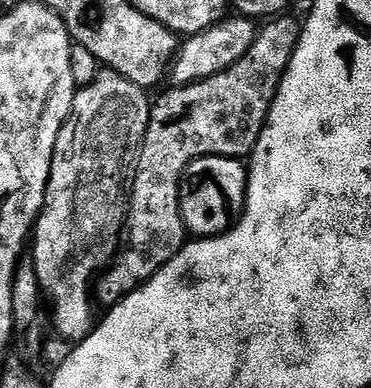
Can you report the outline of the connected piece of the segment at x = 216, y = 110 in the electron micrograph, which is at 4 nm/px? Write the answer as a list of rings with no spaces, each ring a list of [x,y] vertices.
[[[277,16],[265,21],[259,27],[258,36],[250,52],[246,52],[246,56],[242,56],[238,64],[201,82],[168,88],[157,102],[155,99],[152,106],[152,119],[148,121],[144,145],[140,147],[140,156],[134,167],[134,177],[130,182],[128,219],[124,221],[122,249],[117,253],[112,265],[99,275],[94,286],[94,298],[99,305],[100,302],[104,308],[118,305],[122,299],[151,280],[185,246],[186,231],[180,211],[180,180],[184,177],[186,167],[195,158],[209,158],[211,154],[216,154],[219,158],[234,158],[240,152],[236,150],[251,152],[255,148],[258,136],[268,119],[272,101],[276,98],[276,90],[280,87],[280,81],[284,78],[286,68],[300,39],[301,23],[288,17]]]

